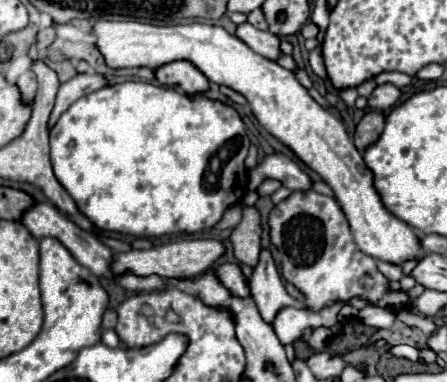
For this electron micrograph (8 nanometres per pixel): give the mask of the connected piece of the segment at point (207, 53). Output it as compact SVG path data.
M99 18L93 32L97 36L99 50L111 68L147 66L153 70L173 60L189 60L211 82L225 84L241 92L259 124L279 142L291 148L305 166L315 170L331 186L337 204L349 220L353 238L365 254L391 264L421 258L421 240L417 232L385 210L373 186L373 172L365 166L363 156L349 138L343 122L321 108L299 84L293 72L255 54L251 48L247 48L247 44L243 44L243 40L215 24L193 22L179 26L151 26L131 22L131 19L113 21Z

